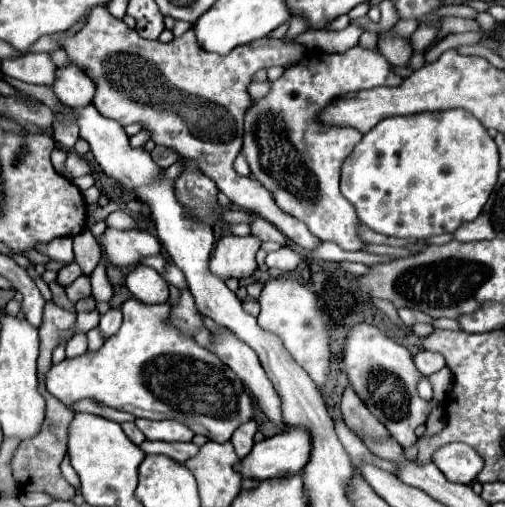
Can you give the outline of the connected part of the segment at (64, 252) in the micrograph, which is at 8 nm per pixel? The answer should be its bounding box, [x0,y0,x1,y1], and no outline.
[35,237,74,263]

